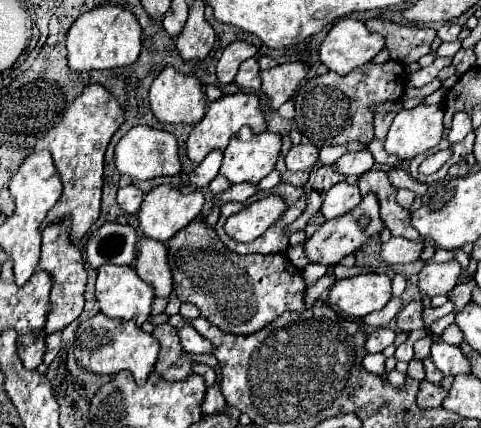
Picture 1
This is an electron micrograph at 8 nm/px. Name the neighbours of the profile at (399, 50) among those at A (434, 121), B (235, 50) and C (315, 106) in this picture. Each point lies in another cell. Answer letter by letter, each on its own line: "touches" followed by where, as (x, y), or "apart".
A: apart
B: apart
C: touches (399, 62)

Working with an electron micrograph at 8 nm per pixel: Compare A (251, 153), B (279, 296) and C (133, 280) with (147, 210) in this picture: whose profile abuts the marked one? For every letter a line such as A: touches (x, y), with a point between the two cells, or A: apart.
A: apart
B: touches (182, 229)
C: apart

